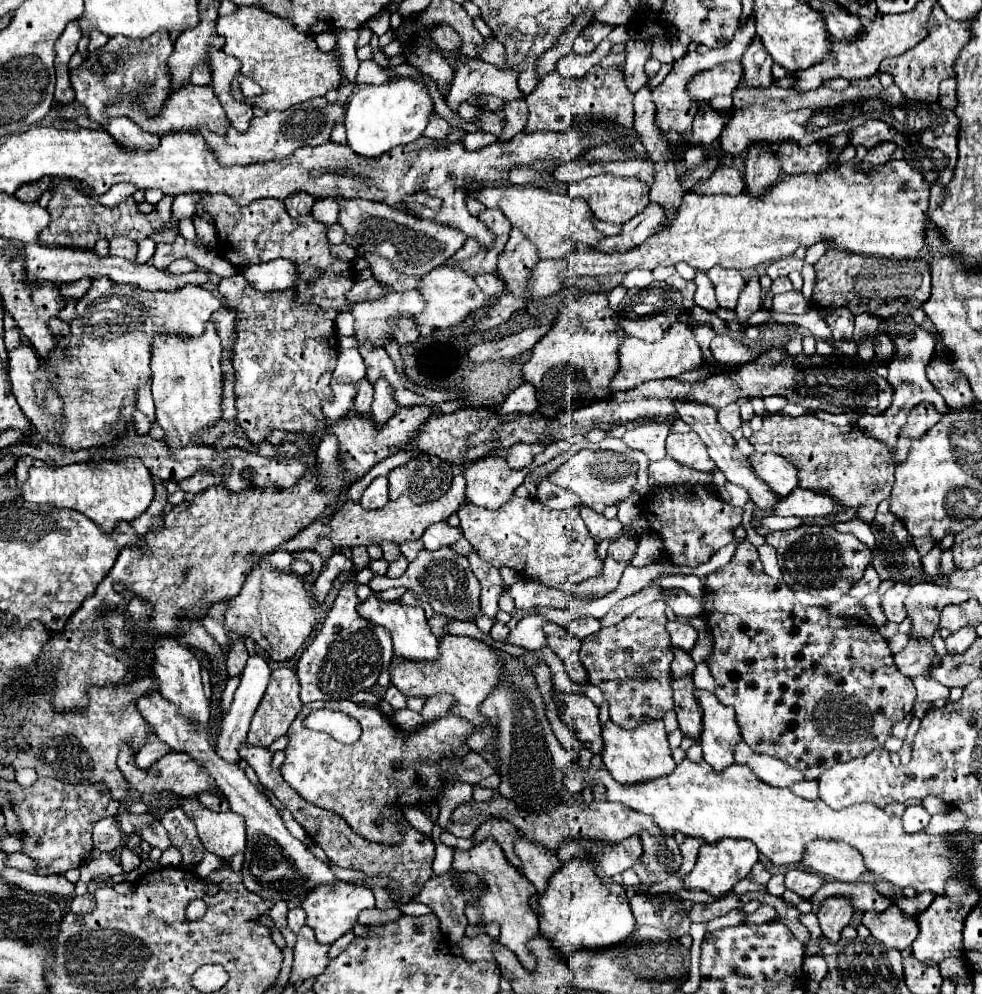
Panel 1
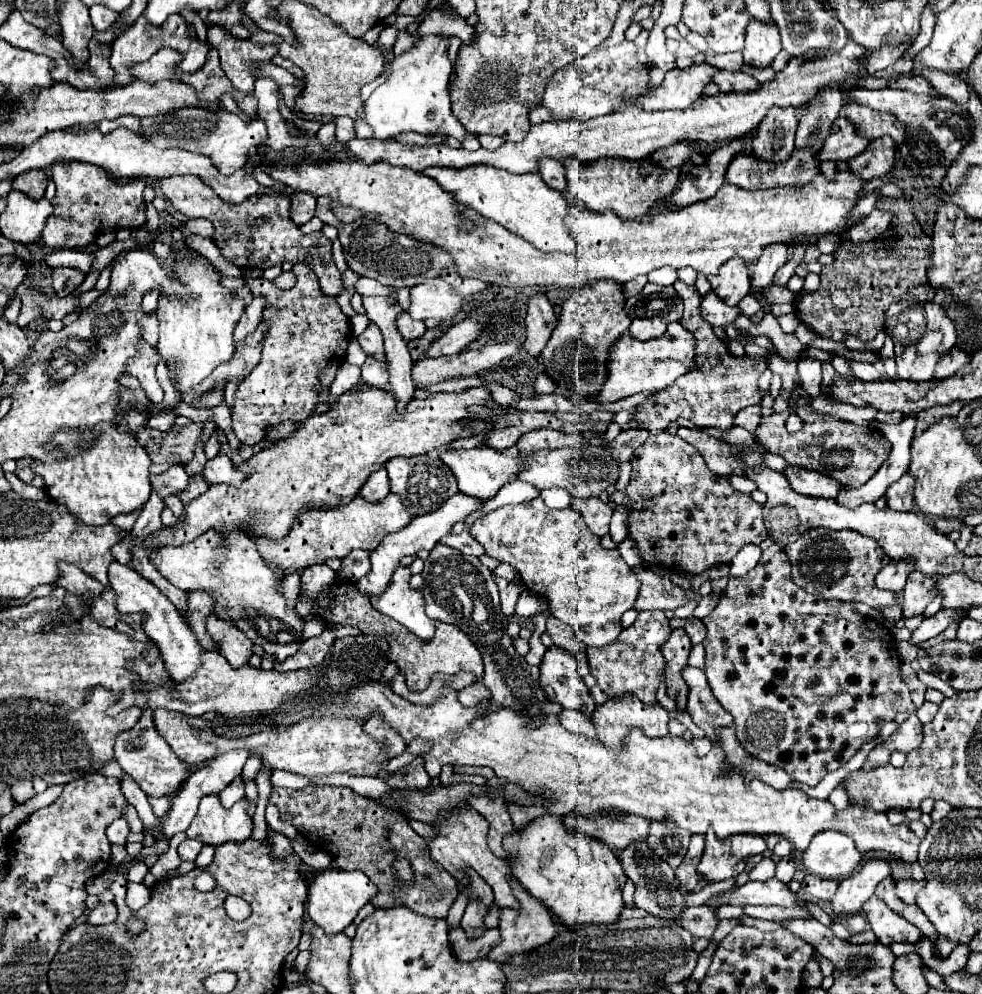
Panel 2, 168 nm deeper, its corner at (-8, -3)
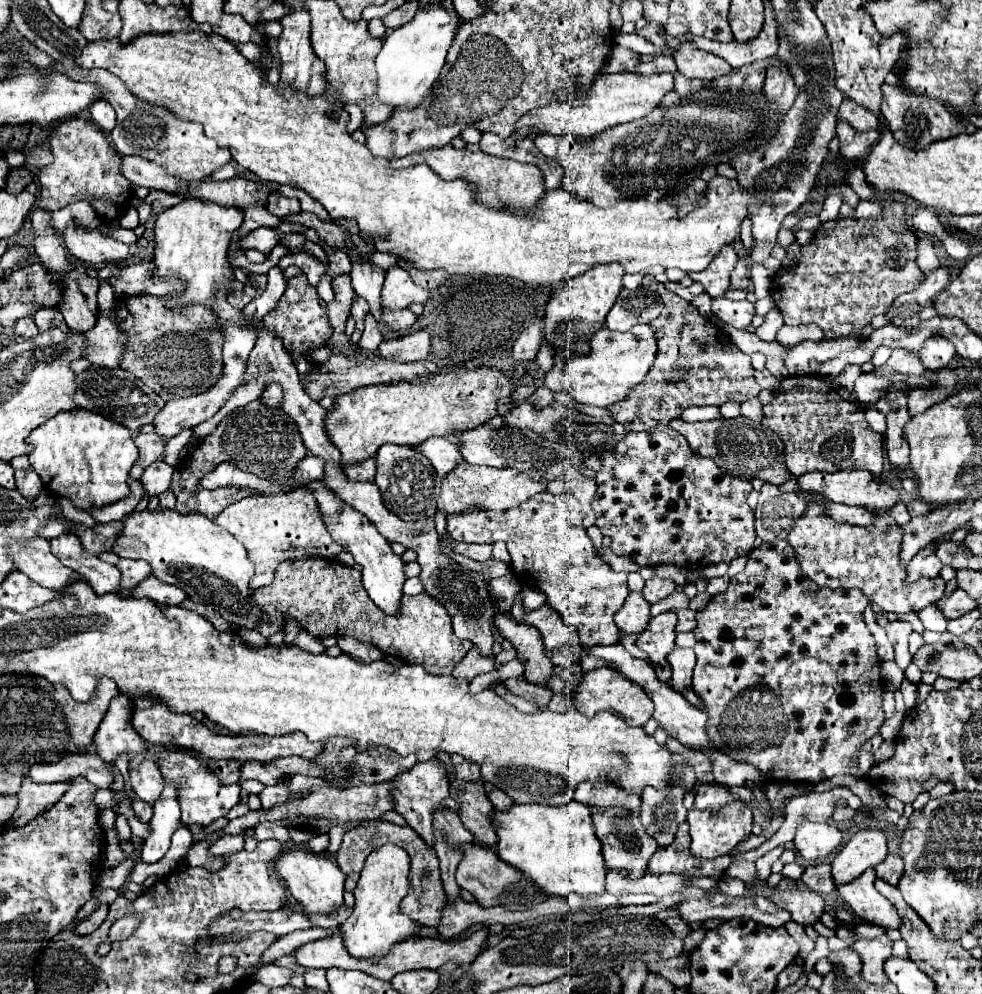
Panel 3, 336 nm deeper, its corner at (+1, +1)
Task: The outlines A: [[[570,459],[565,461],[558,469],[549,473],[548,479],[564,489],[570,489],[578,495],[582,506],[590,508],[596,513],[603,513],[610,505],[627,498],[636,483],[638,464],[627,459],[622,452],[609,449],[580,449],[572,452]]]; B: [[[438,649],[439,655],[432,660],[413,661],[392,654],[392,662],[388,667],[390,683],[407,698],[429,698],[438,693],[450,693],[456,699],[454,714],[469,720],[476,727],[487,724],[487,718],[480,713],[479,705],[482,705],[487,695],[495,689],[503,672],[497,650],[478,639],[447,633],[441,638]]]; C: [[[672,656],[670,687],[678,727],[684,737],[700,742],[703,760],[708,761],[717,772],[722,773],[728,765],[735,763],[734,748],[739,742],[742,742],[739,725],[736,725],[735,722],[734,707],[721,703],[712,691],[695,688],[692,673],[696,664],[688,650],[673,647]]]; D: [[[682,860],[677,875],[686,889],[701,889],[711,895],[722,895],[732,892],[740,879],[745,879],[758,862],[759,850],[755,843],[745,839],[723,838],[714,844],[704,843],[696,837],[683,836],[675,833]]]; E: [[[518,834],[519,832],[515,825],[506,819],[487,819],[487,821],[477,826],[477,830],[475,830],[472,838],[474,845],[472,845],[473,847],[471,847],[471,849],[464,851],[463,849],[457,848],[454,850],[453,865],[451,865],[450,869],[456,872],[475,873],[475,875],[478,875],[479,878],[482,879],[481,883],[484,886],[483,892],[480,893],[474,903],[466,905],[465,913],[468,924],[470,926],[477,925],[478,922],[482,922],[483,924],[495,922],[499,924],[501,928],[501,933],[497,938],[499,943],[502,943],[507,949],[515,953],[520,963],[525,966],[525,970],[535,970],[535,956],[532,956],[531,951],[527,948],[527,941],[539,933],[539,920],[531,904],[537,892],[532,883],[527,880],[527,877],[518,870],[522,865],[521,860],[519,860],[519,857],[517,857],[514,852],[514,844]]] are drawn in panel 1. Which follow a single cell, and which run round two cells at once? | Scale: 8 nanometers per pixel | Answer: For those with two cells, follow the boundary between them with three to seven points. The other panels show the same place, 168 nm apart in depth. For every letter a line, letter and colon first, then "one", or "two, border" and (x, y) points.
A: one
B: one
C: two, border (695, 688), (692, 692), (701, 711), (699, 740)
D: two, border (704, 843), (698, 849), (692, 868), (681, 879)
E: two, border (474, 843), (483, 838), (491, 837), (500, 847), (504, 856), (517, 868)

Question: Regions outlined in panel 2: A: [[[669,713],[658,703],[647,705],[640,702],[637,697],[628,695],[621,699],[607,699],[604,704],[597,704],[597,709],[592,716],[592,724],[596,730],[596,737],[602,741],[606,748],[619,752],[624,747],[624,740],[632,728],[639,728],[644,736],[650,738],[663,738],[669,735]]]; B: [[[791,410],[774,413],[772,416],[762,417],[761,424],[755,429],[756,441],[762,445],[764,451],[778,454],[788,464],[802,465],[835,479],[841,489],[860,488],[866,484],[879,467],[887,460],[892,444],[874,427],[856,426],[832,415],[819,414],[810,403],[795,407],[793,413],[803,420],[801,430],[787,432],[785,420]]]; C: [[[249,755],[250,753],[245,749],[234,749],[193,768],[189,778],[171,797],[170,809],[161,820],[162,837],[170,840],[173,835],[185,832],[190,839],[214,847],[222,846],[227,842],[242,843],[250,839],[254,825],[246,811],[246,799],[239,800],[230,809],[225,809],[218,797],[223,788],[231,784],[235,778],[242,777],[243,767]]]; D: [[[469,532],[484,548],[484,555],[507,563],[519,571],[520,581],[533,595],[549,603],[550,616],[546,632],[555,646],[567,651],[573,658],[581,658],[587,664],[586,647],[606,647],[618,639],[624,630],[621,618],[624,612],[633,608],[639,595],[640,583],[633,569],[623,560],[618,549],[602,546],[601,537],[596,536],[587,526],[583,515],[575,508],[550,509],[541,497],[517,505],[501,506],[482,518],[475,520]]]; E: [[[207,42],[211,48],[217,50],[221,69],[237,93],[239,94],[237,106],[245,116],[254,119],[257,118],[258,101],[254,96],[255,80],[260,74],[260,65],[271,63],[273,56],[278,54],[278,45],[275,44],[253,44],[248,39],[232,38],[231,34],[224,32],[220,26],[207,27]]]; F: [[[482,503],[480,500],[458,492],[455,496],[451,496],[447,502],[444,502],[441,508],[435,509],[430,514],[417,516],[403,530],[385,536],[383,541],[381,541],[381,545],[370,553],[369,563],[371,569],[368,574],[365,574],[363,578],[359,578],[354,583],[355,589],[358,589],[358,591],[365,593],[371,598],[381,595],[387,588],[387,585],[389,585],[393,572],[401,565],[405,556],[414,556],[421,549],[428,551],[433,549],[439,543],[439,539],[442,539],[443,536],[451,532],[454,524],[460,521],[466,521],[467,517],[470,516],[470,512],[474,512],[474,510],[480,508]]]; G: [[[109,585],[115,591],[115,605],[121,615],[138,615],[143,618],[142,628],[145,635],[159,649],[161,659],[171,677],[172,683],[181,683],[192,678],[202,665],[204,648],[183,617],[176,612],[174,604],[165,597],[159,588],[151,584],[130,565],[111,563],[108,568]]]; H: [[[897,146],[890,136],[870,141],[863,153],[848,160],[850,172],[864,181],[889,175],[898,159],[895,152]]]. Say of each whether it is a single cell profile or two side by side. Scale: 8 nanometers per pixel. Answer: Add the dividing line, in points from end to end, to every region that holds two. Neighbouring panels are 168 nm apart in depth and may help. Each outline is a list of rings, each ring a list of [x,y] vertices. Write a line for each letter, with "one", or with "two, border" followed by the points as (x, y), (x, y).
A: one
B: one
C: two, border (217, 795), (205, 795), (200, 800), (197, 810), (185, 831)
D: two, border (551, 615), (566, 623), (575, 636), (586, 646)
E: one
F: one
G: one
H: one

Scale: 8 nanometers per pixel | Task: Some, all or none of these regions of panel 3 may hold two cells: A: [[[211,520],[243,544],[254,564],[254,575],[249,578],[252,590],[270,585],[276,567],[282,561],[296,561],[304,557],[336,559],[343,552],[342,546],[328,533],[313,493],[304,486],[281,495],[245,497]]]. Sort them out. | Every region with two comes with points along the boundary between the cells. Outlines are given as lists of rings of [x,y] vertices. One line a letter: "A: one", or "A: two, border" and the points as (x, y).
A: one

